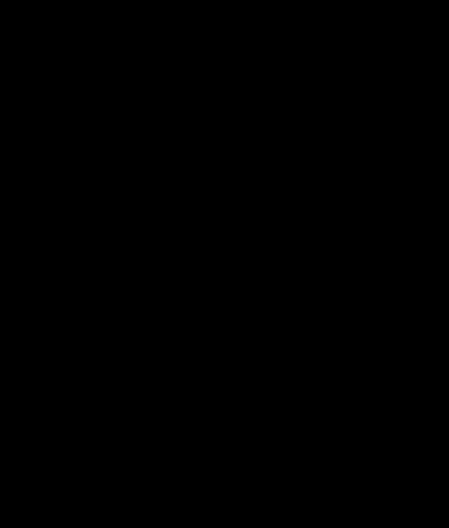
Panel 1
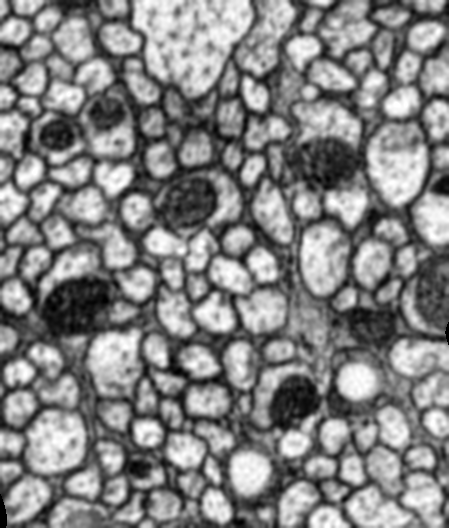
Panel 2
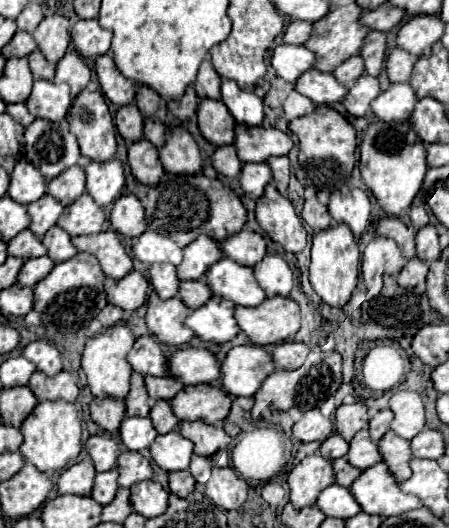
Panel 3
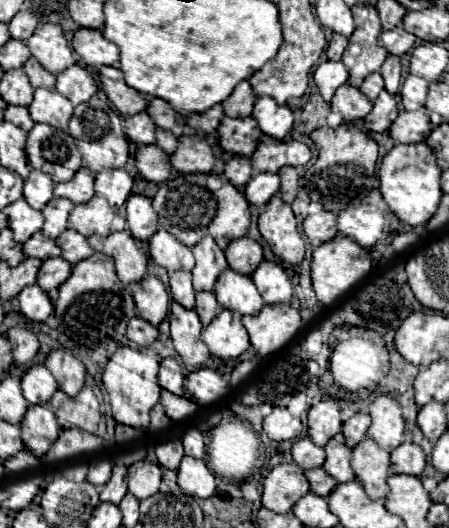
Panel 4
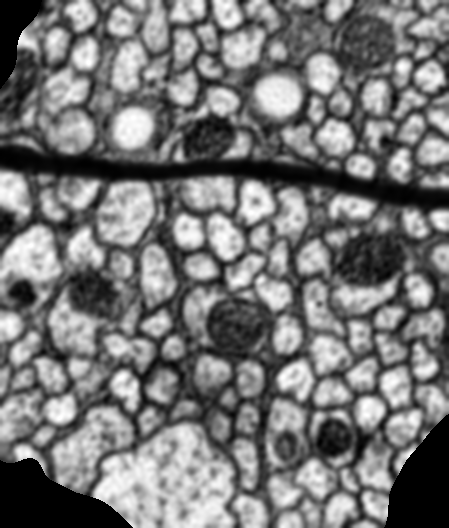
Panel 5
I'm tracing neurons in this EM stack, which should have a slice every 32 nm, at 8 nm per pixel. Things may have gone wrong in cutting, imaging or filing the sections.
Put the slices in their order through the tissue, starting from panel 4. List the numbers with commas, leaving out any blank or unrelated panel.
4, 2, 5, 3

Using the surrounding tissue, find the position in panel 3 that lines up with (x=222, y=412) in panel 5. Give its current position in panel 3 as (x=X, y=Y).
(x=152, y=118)

